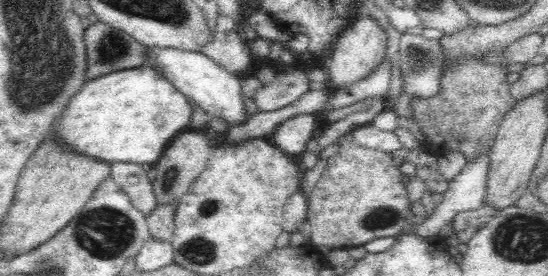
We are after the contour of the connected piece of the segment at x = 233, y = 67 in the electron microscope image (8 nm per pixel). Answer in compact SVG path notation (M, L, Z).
M237 30L228 34L219 32L212 42L202 47L201 53L232 74L244 72L253 61L246 39Z

